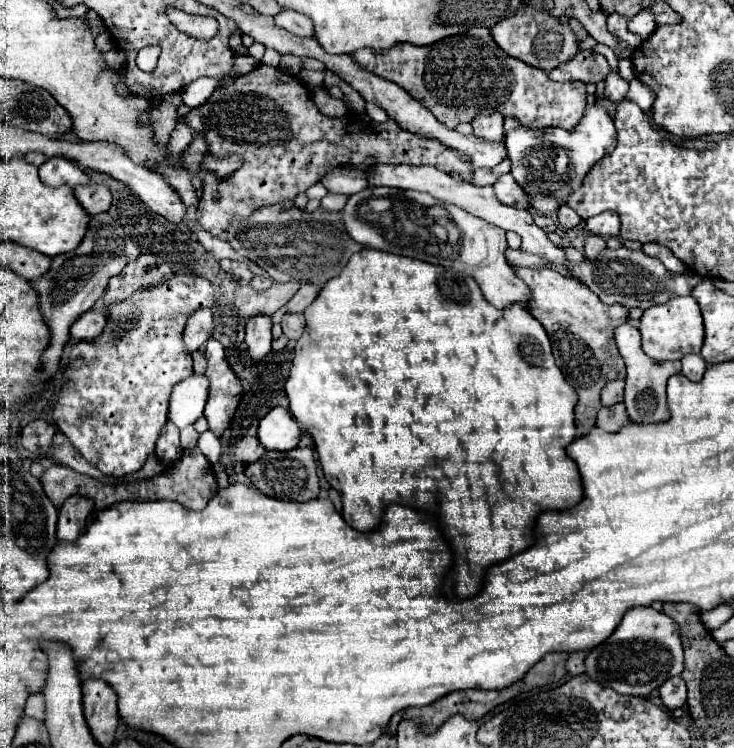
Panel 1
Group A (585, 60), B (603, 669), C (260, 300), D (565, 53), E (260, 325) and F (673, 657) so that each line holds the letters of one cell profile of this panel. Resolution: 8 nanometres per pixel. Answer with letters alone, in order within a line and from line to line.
A
B F
C
D
E

